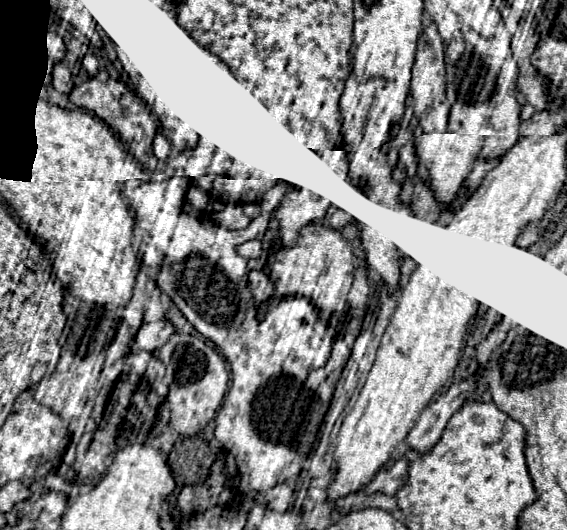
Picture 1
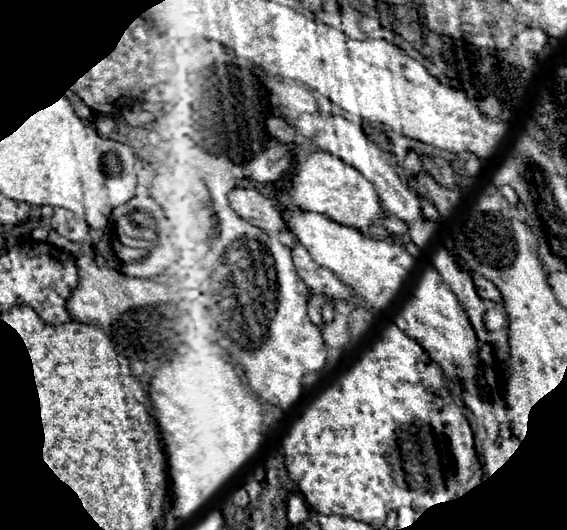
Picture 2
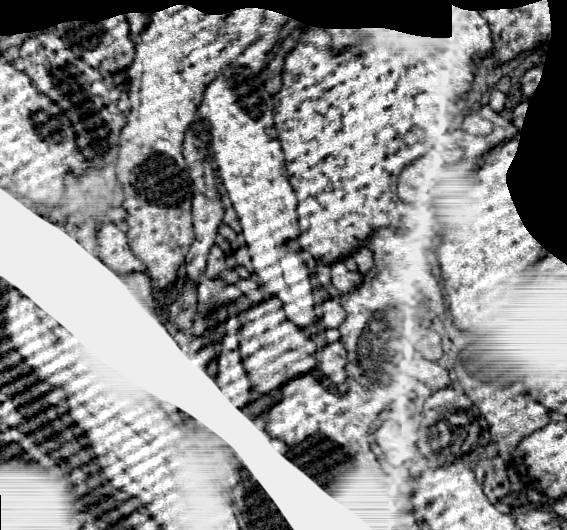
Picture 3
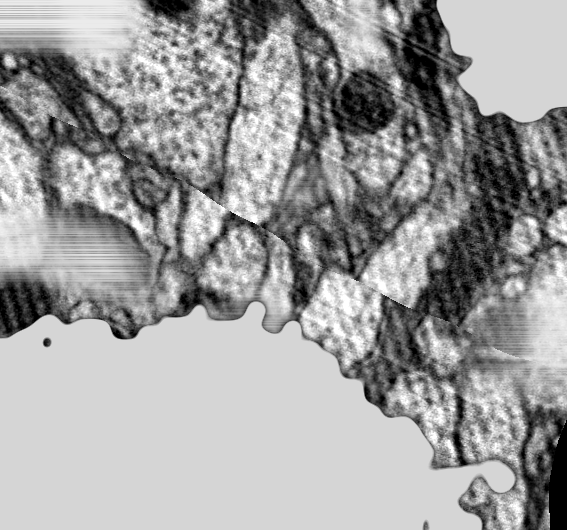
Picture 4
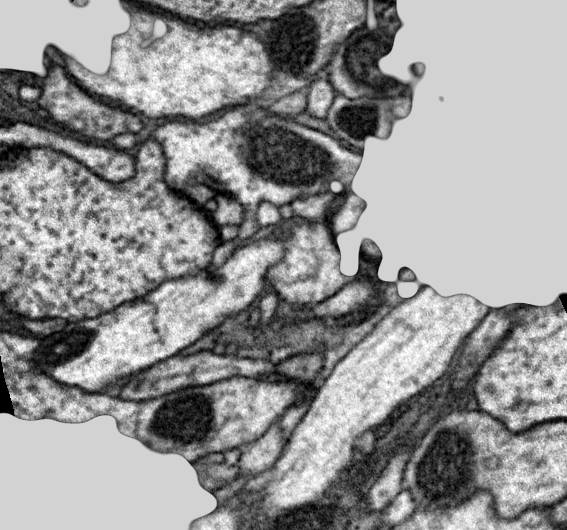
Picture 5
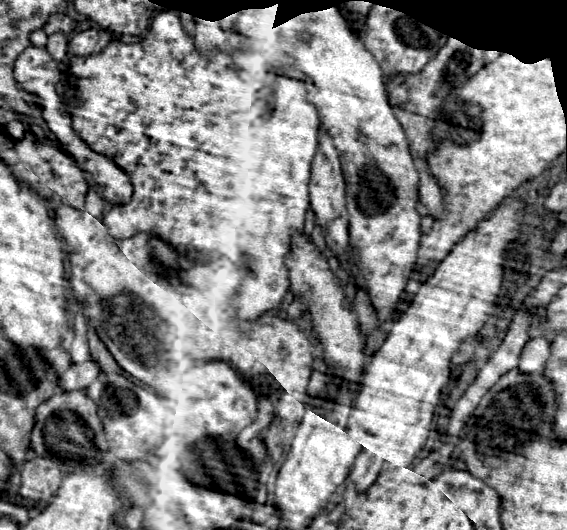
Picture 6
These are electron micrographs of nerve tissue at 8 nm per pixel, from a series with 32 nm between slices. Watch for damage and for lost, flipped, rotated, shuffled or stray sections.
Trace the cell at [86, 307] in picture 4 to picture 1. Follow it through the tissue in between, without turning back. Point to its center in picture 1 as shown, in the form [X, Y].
[150, 337]

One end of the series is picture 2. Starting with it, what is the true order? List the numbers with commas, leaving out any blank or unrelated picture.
2, 4, 3, 5, 1, 6

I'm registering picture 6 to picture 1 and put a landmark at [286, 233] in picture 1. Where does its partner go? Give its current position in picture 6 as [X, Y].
[242, 324]

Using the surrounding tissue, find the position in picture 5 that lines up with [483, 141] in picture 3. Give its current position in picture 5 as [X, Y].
[76, 98]

